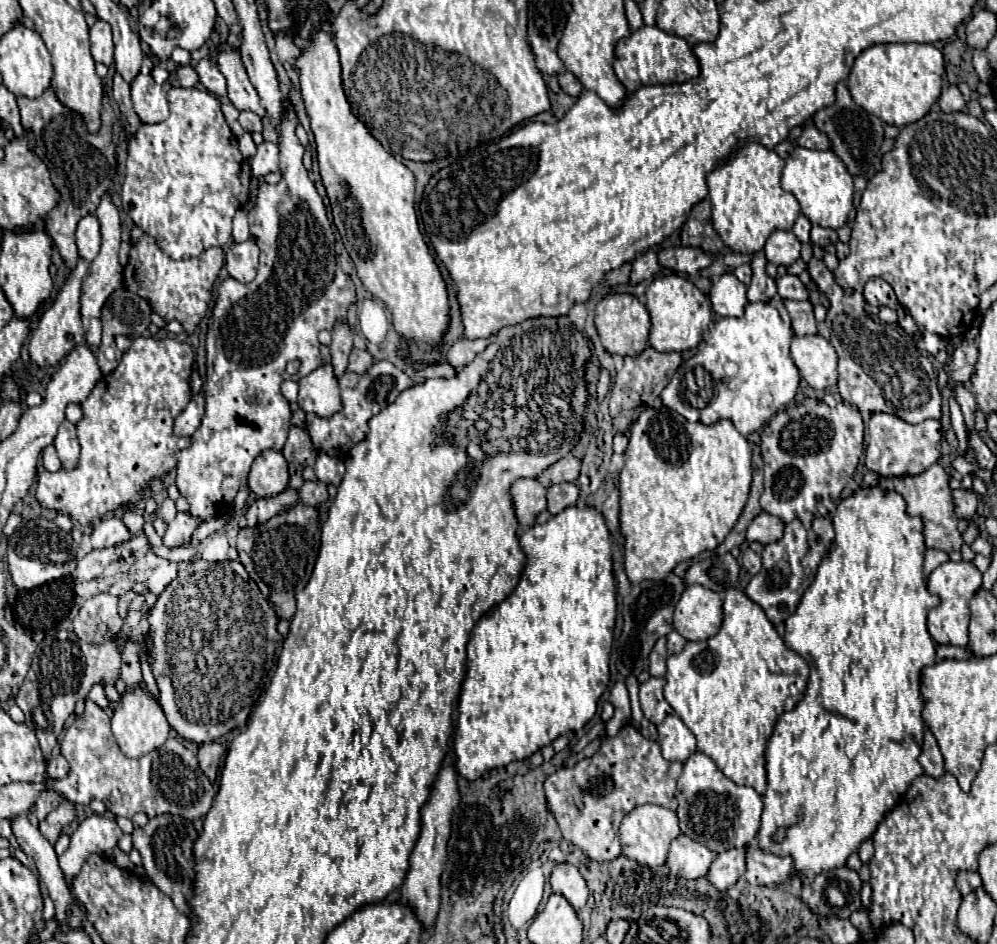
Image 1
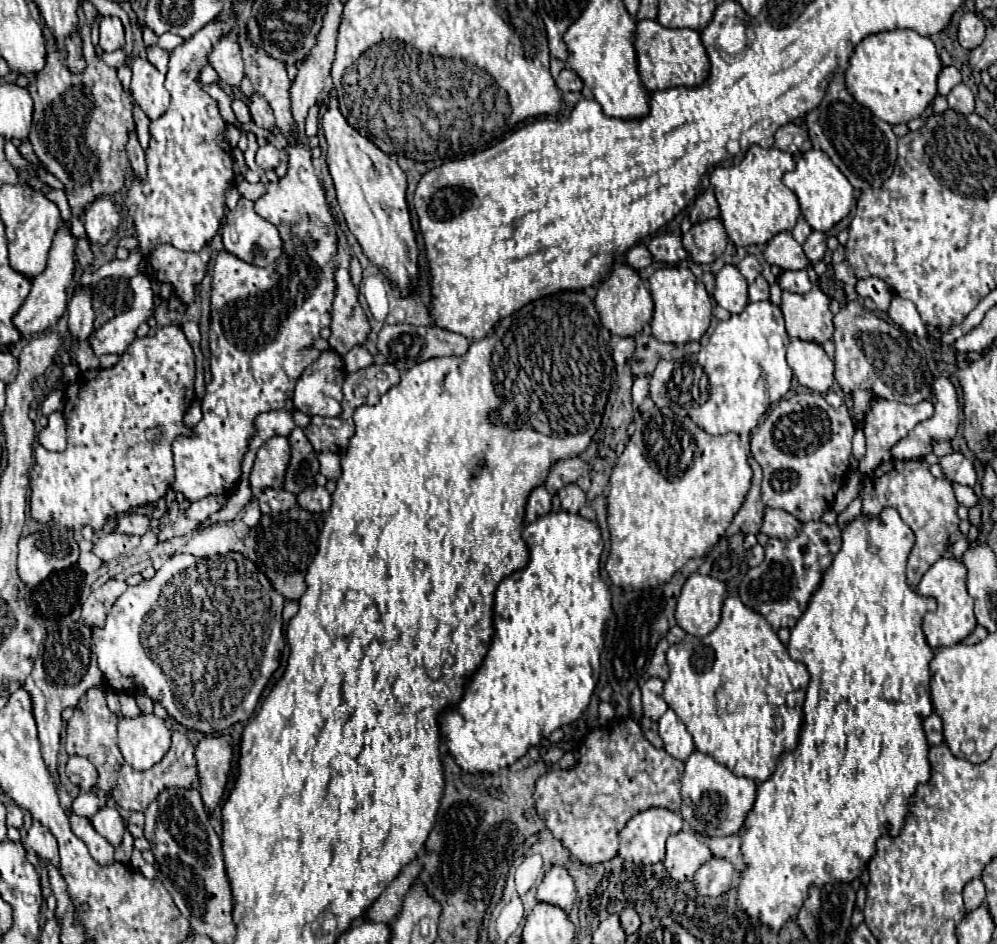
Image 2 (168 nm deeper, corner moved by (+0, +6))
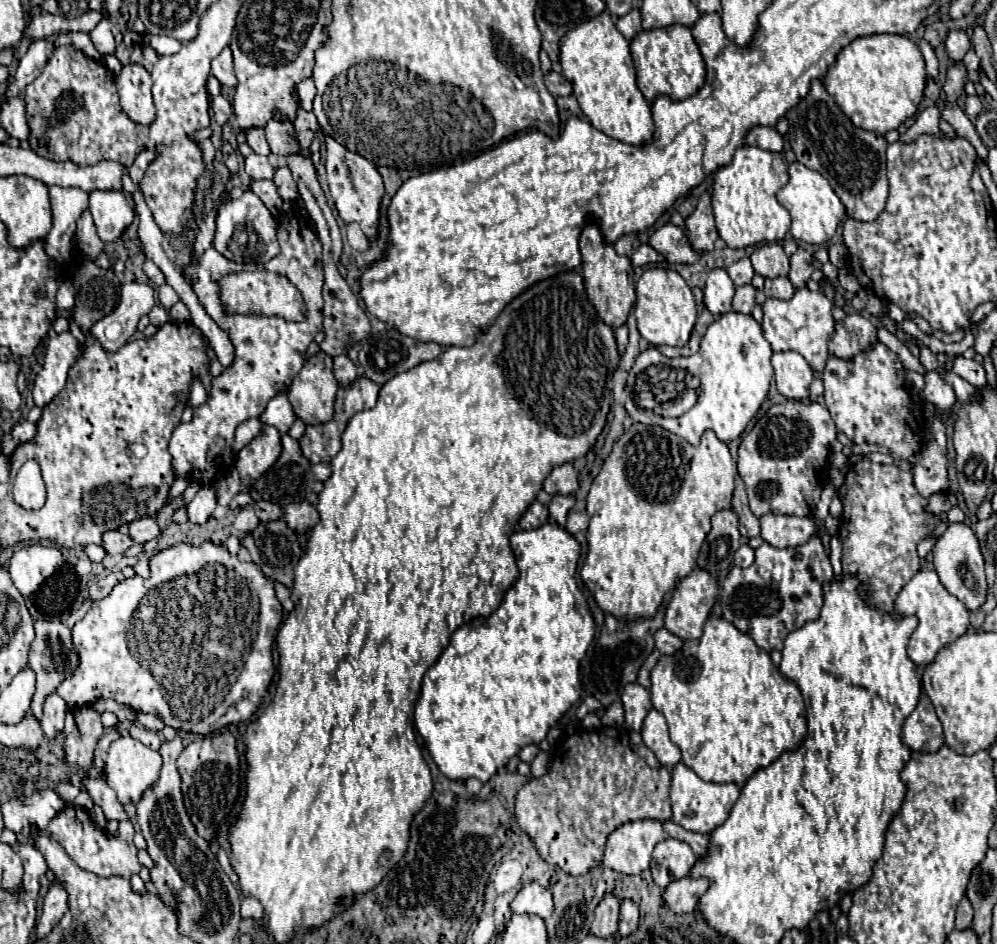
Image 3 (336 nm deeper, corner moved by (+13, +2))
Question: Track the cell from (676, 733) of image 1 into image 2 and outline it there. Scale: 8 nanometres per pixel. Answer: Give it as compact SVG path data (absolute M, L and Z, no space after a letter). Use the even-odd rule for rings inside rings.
M666 710L664 716L658 720L660 726L660 738L664 740L664 750L678 758L686 760L694 752L694 740L692 734L686 730L684 722L676 716L674 710Z

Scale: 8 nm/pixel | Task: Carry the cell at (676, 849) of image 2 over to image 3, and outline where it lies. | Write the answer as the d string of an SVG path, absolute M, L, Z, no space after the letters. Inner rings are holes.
M667 838L657 844L651 858L651 874L657 886L665 888L673 880L679 880L689 874L689 868L697 862L695 852L689 844L681 840Z

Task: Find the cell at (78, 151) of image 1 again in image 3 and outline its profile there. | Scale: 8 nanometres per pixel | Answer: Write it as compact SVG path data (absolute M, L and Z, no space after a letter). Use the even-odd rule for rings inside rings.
M59 46L49 58L45 72L27 86L27 120L31 128L31 148L49 160L73 160L75 164L97 164L97 160L121 160L125 166L135 162L135 156L147 146L149 126L135 124L119 106L119 94L113 72L101 62L85 56L75 46Z

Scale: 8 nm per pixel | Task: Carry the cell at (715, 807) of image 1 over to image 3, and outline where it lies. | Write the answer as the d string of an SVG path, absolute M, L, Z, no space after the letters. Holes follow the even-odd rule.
M679 762L673 772L671 772L671 806L673 806L673 816L671 820L685 830L699 832L699 834L709 834L717 826L721 826L733 804L739 798L739 788L735 784L715 784L715 782L703 782L691 768L687 768L683 762Z

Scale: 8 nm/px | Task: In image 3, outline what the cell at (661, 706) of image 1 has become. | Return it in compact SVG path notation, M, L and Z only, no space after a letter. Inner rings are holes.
M627 684L623 694L621 694L621 702L623 702L623 710L625 710L625 724L639 732L643 726L643 720L651 708L651 700L649 700L649 692L645 688L641 688L641 684Z

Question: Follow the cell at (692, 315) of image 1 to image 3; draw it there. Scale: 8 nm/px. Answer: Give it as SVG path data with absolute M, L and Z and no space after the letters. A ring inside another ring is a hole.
M649 268L637 280L637 300L633 314L641 336L653 346L685 346L695 326L697 308L687 282L679 272L669 268Z

